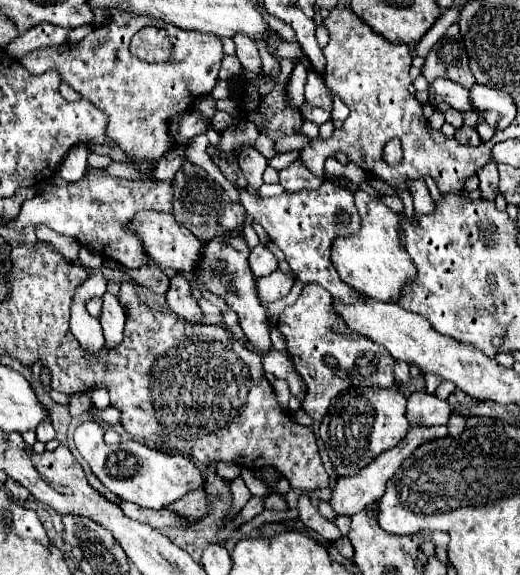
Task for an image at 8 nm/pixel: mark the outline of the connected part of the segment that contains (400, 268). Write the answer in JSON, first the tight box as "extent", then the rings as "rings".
{"extent":[332,190,416,302],"rings":[[[362,190],[354,192],[354,200],[360,214],[360,232],[332,242],[332,264],[340,278],[360,294],[382,302],[396,302],[406,280],[416,276],[412,260],[408,260],[406,250],[400,246],[400,222],[396,222],[396,214],[388,206]]]}

